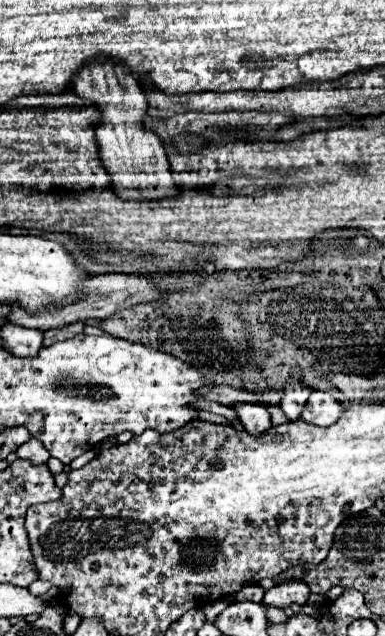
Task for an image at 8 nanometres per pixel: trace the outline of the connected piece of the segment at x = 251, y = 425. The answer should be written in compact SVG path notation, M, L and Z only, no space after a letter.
M235 403L233 411L241 419L245 431L251 435L259 435L271 427L271 415L267 405L261 403Z

